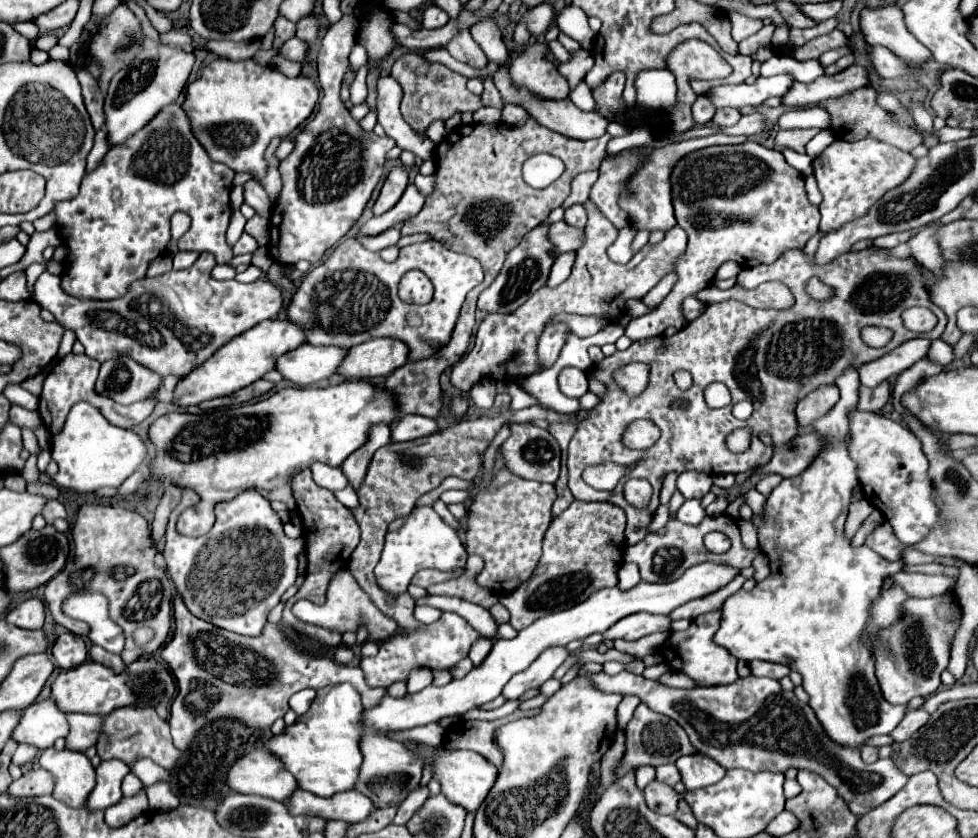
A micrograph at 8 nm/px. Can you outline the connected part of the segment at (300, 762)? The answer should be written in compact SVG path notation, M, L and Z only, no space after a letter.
M331 685L329 689L319 689L311 709L297 717L295 725L289 725L281 735L273 735L265 749L273 753L289 773L293 773L299 789L319 797L331 797L339 791L349 791L353 789L361 767L361 711L361 695L357 689L353 689L353 685Z

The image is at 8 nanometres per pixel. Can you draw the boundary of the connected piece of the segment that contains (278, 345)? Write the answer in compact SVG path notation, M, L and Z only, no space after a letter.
M267 319L253 329L237 335L233 341L225 343L205 365L199 365L189 373L189 377L181 377L177 387L175 387L175 397L173 403L177 407L187 407L187 405L199 405L207 399L215 397L225 397L235 393L237 389L251 385L253 381L259 381L267 371L275 369L275 359L291 349L297 349L299 345L305 343L305 333L303 327L293 325L287 319Z

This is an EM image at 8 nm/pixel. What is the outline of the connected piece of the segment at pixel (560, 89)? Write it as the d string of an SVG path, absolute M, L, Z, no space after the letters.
M531 43L517 59L511 59L511 83L515 89L523 87L539 99L565 99L569 95L569 85L559 75L557 65L545 51L545 45Z

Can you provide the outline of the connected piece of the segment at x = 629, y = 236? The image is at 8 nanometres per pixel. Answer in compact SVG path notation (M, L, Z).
M625 227L625 229L621 229L621 231L619 231L619 237L615 239L615 243L607 249L609 259L613 259L615 263L627 263L627 261L633 257L629 245L631 245L635 233L637 233L637 231L635 231L633 227Z

